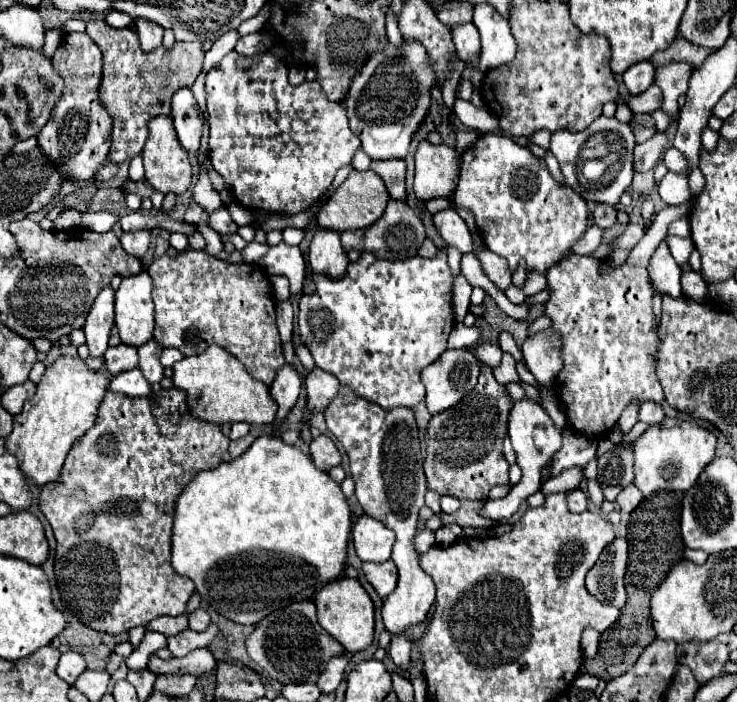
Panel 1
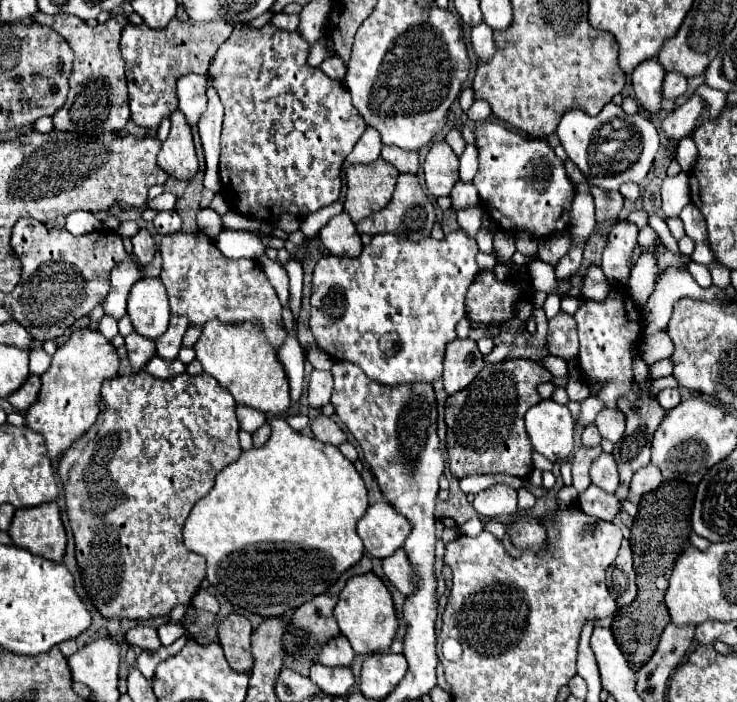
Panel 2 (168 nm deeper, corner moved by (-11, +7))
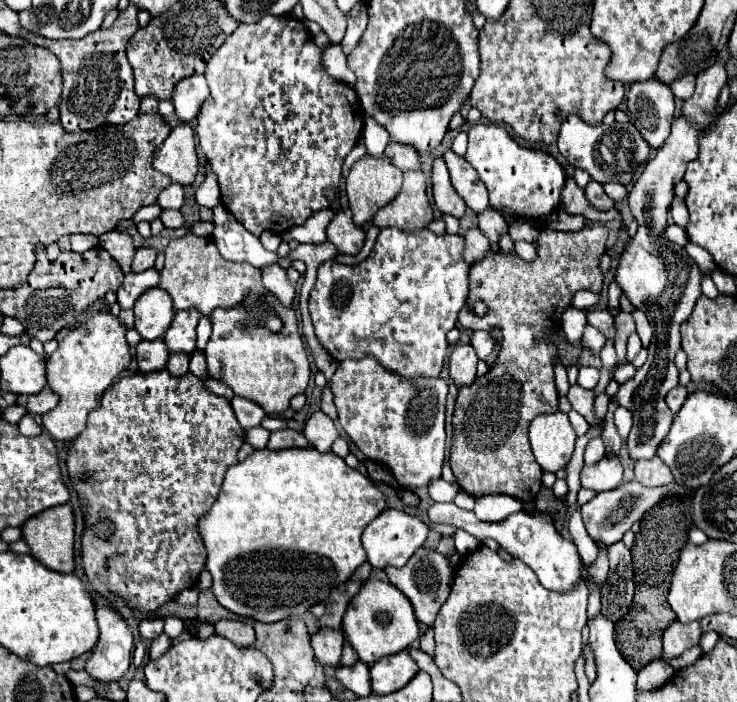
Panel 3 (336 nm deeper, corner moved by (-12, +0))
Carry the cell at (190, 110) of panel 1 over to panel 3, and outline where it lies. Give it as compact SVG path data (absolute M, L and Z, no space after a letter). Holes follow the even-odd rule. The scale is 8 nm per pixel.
M194 74L184 78L180 84L176 84L176 90L172 94L172 102L176 106L176 116L182 122L190 122L200 114L202 104L208 100L210 90L206 84L206 78L202 74Z

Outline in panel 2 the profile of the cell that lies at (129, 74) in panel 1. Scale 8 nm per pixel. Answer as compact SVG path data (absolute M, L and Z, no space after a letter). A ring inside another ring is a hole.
M173 19L163 29L151 29L143 25L127 25L121 33L121 53L127 63L127 83L129 83L129 105L131 119L139 127L147 127L147 131L159 127L163 115L171 115L177 111L177 95L175 83L179 77L187 73L205 75L209 63L233 31L233 25L227 21L215 23L195 23L195 21L179 21Z

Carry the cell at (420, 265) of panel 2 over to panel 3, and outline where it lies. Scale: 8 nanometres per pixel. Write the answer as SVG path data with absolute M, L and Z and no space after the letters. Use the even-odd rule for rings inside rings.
M384 228L364 262L348 266L328 260L320 264L318 280L310 292L310 314L318 342L338 362L374 356L384 370L402 380L438 378L450 348L446 334L456 326L458 312L468 296L470 264L462 254L464 238L460 234L436 236L428 228L420 234L408 234L396 228Z

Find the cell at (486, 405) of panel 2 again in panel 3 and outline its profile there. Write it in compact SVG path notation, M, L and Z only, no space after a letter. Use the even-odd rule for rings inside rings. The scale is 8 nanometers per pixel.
M600 224L586 226L578 232L562 232L546 228L542 230L538 242L538 258L534 262L524 262L516 254L504 254L502 250L494 250L494 254L484 260L472 264L470 274L470 294L464 310L458 314L458 322L462 328L490 330L492 326L500 326L504 336L500 342L500 356L490 366L484 376L478 376L472 386L460 388L456 398L456 412L452 418L454 440L450 452L450 466L462 490L472 494L474 498L486 494L510 494L522 502L534 502L540 486L542 486L542 468L534 460L528 442L528 426L532 418L538 414L548 414L558 410L558 392L554 384L552 358L556 356L556 348L546 340L560 326L562 312L570 306L574 292L590 290L600 292L604 284L604 274L600 270L600 258L606 252L608 230ZM484 302L488 312L484 316L474 314L474 304Z

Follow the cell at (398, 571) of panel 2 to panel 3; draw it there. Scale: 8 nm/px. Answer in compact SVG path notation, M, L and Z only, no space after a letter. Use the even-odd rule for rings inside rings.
M420 548L402 568L392 568L388 566L388 570L384 570L388 580L406 596L410 598L412 606L414 606L414 614L420 622L424 622L426 626L434 624L434 618L440 610L440 606L446 602L448 594L450 594L450 586L452 586L452 568L448 568L446 558L440 556L436 550L430 548Z

